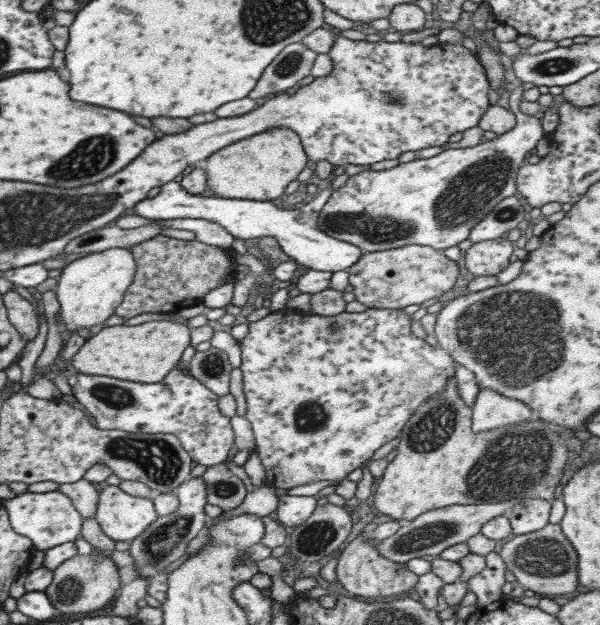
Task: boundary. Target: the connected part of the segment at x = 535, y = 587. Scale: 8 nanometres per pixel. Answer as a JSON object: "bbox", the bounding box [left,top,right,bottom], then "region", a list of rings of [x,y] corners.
{"bbox":[499,523,577,595],"region":[[[547,523],[535,532],[515,535],[500,547],[499,556],[516,579],[516,585],[536,595],[562,595],[576,589],[577,555],[558,524]]]}

